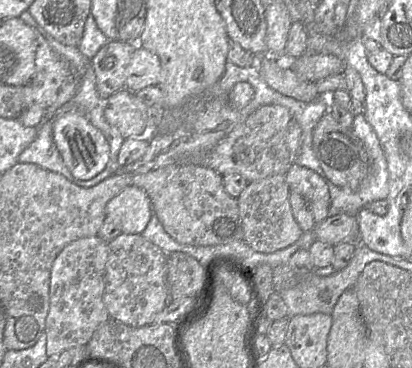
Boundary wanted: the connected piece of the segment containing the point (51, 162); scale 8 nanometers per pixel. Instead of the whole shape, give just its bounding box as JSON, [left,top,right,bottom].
[19,121,121,188]

